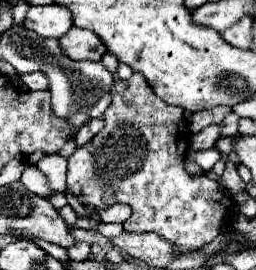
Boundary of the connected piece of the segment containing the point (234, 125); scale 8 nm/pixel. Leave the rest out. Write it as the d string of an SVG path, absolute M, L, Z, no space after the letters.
M230 112L224 122L220 124L220 136L234 136L238 132L238 116L234 112Z

